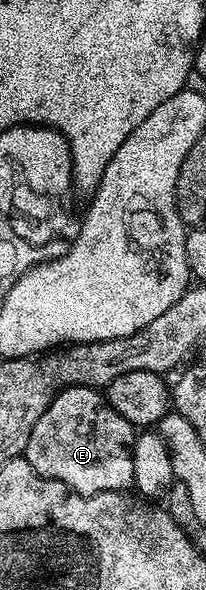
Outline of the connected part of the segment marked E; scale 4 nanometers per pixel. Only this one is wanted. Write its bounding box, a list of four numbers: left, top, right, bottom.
[23,387,134,495]

